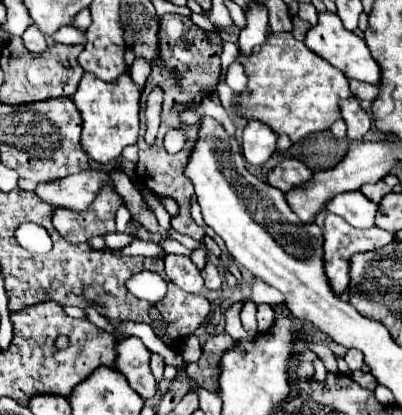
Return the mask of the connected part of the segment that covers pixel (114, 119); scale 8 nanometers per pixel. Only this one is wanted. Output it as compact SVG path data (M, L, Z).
M84 74L72 100L82 116L82 146L96 162L104 166L114 164L126 146L136 144L140 88L132 82L130 74L116 78L116 82L100 82L94 74Z

